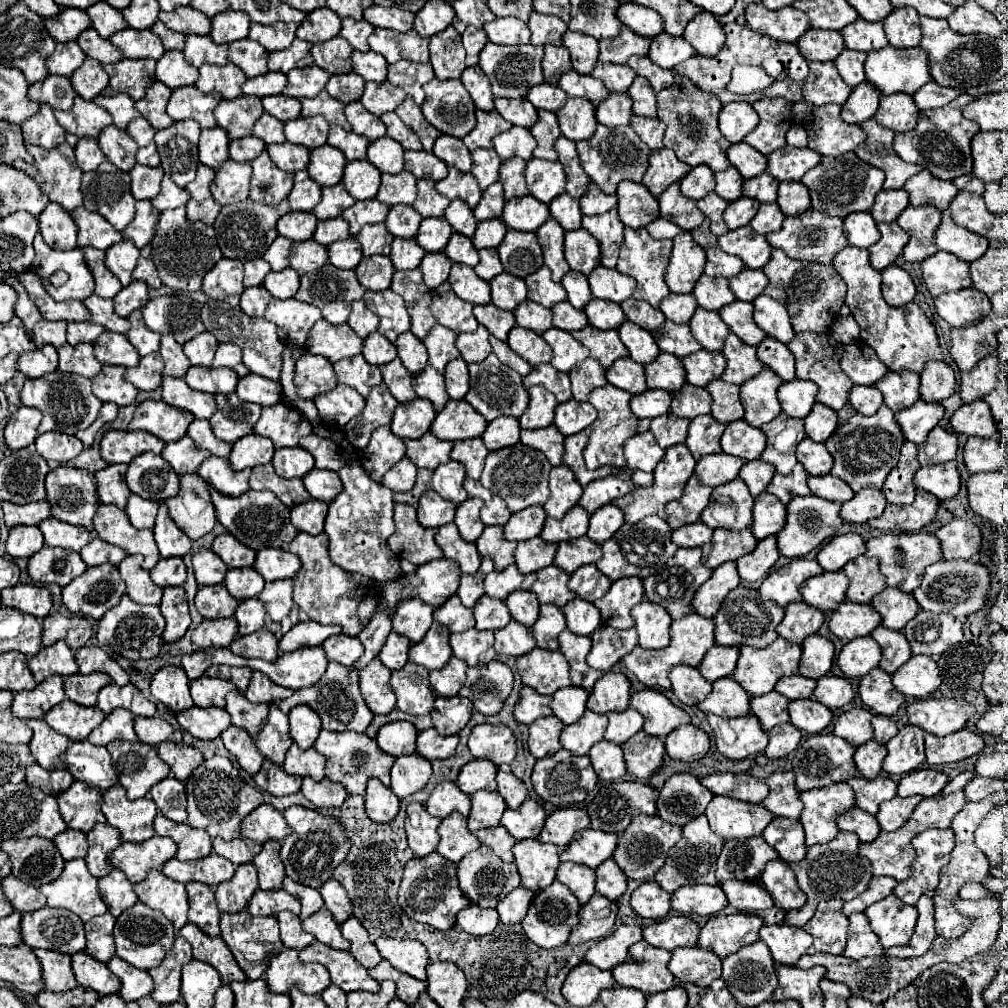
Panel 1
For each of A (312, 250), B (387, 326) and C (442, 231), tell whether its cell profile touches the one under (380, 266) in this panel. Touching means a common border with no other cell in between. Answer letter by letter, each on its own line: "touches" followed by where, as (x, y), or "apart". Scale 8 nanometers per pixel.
A: apart
B: touches (376, 290)
C: apart

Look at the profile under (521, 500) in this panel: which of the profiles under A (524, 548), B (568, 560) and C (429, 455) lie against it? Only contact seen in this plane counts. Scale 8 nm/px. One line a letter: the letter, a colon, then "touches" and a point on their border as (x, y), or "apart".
A: apart
B: apart
C: apart

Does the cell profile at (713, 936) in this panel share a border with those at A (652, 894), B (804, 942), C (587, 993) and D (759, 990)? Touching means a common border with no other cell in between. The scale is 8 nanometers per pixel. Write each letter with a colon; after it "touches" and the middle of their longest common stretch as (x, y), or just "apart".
A: apart
B: touches (758, 932)
C: apart
D: touches (740, 948)

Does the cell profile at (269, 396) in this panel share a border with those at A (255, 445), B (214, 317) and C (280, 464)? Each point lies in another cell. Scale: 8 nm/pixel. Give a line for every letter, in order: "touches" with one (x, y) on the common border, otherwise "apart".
A: apart
B: touches (265, 376)
C: apart

